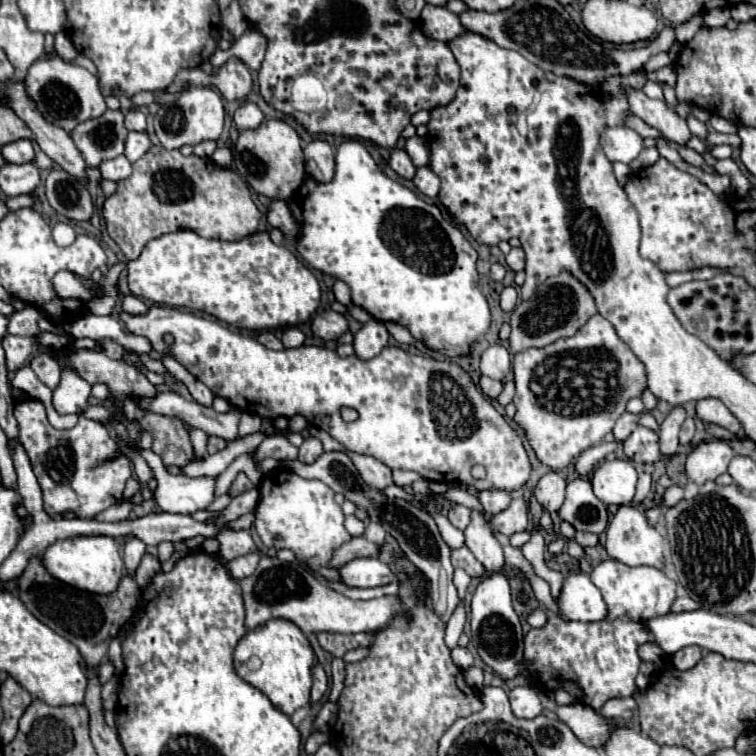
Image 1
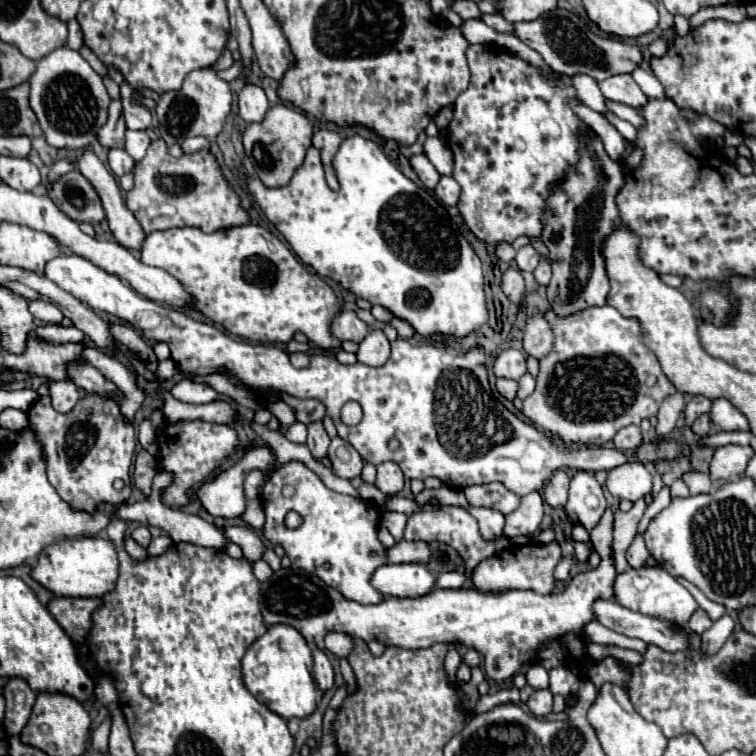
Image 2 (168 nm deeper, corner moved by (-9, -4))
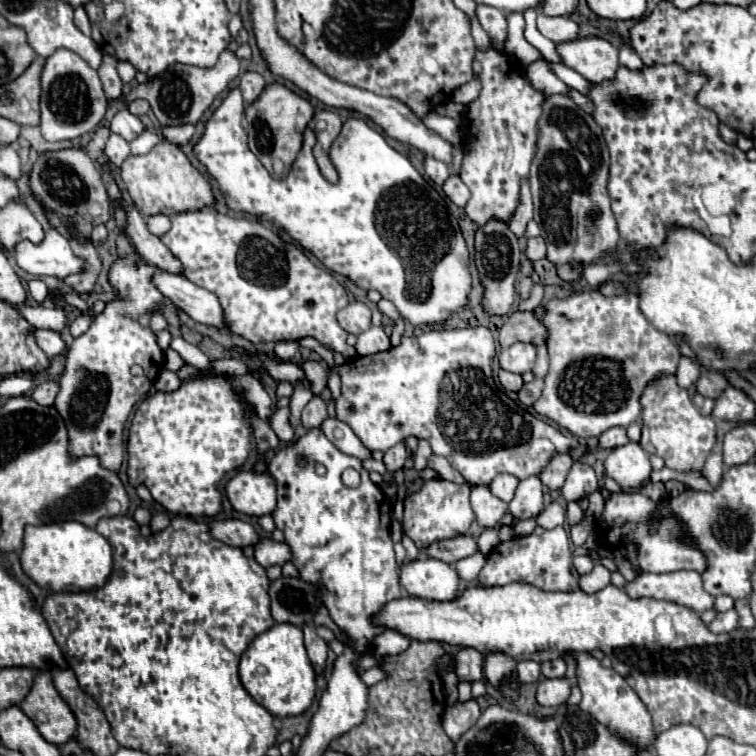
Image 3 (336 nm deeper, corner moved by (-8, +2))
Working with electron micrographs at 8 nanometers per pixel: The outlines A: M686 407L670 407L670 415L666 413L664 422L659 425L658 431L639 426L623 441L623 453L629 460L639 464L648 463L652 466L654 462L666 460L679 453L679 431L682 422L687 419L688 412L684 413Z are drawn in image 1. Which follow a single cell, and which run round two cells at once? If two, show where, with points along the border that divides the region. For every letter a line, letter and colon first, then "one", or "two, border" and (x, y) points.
A: two, border (658, 431), (659, 451), (666, 458)

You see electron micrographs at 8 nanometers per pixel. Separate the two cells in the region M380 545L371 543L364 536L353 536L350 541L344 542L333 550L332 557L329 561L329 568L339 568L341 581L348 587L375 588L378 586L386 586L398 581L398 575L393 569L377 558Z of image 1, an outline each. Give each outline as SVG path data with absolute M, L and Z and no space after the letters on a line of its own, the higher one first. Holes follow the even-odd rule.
M353 536L350 541L344 542L333 550L329 561L329 568L339 568L342 565L352 561L352 559L361 557L375 557L379 553L380 545L371 543L364 536Z
M377 556L352 559L339 567L339 575L342 583L352 588L375 588L398 581L397 573Z

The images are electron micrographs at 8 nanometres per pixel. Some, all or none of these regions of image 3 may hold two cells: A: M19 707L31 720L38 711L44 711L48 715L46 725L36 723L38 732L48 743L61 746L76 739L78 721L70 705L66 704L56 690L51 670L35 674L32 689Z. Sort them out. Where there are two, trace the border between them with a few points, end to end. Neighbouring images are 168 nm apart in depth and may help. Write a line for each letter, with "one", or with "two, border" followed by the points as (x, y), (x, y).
A: one

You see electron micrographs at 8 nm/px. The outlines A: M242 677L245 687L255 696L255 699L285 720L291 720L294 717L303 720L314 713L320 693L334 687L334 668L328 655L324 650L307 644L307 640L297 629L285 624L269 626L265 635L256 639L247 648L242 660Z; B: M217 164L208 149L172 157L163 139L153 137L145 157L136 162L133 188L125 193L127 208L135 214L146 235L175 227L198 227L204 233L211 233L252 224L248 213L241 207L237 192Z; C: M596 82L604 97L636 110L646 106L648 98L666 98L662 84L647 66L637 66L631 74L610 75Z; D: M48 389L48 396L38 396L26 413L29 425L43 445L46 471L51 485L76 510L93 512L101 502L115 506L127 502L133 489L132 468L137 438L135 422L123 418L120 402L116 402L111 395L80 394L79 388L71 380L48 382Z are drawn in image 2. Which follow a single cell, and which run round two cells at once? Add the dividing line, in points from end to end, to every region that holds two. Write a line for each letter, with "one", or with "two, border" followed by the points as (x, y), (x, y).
A: two, border (312, 646), (312, 674), (319, 693)
B: one
C: two, border (630, 74), (634, 82), (648, 97)
D: two, border (80, 394), (74, 406), (66, 412), (56, 410), (51, 405), (48, 396)

